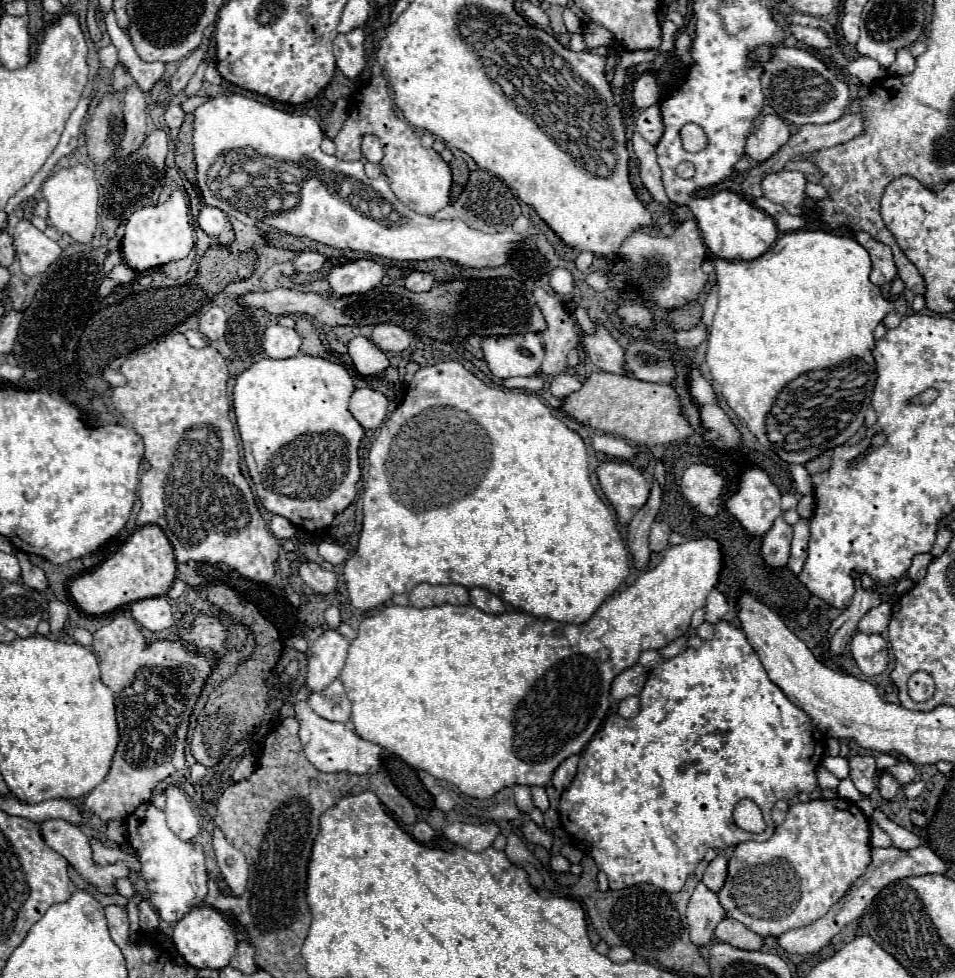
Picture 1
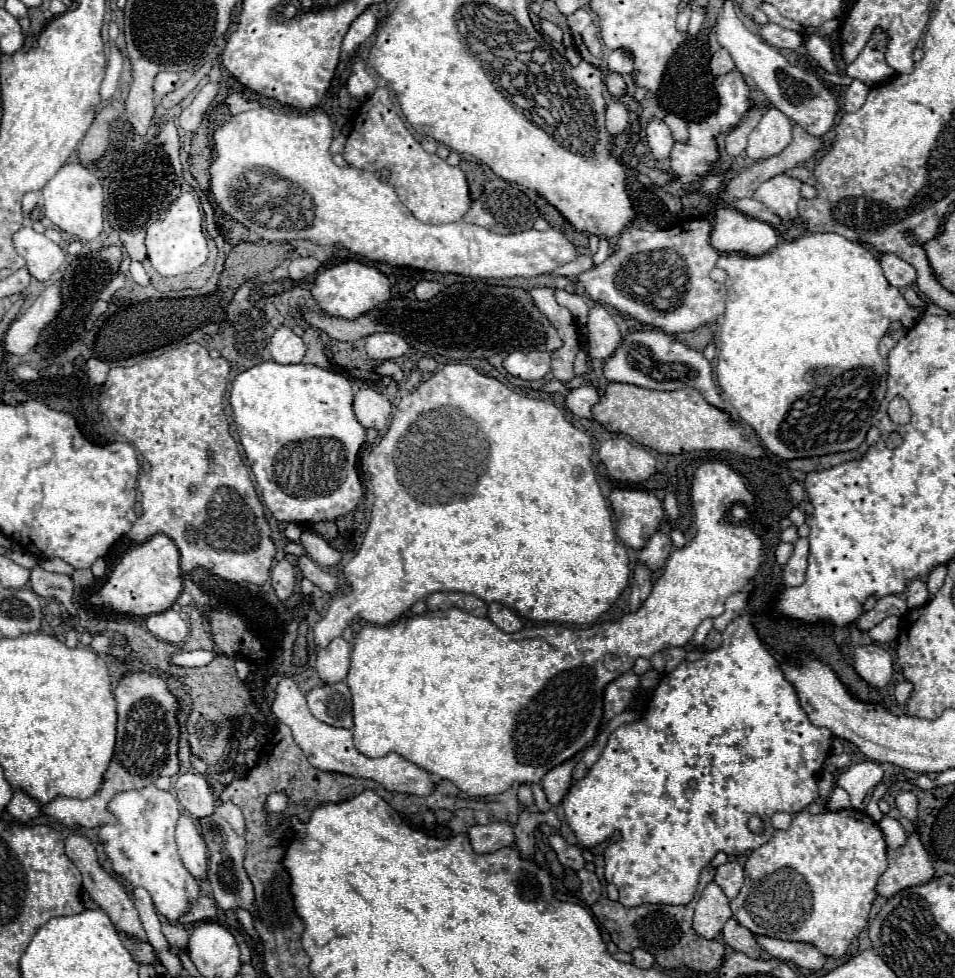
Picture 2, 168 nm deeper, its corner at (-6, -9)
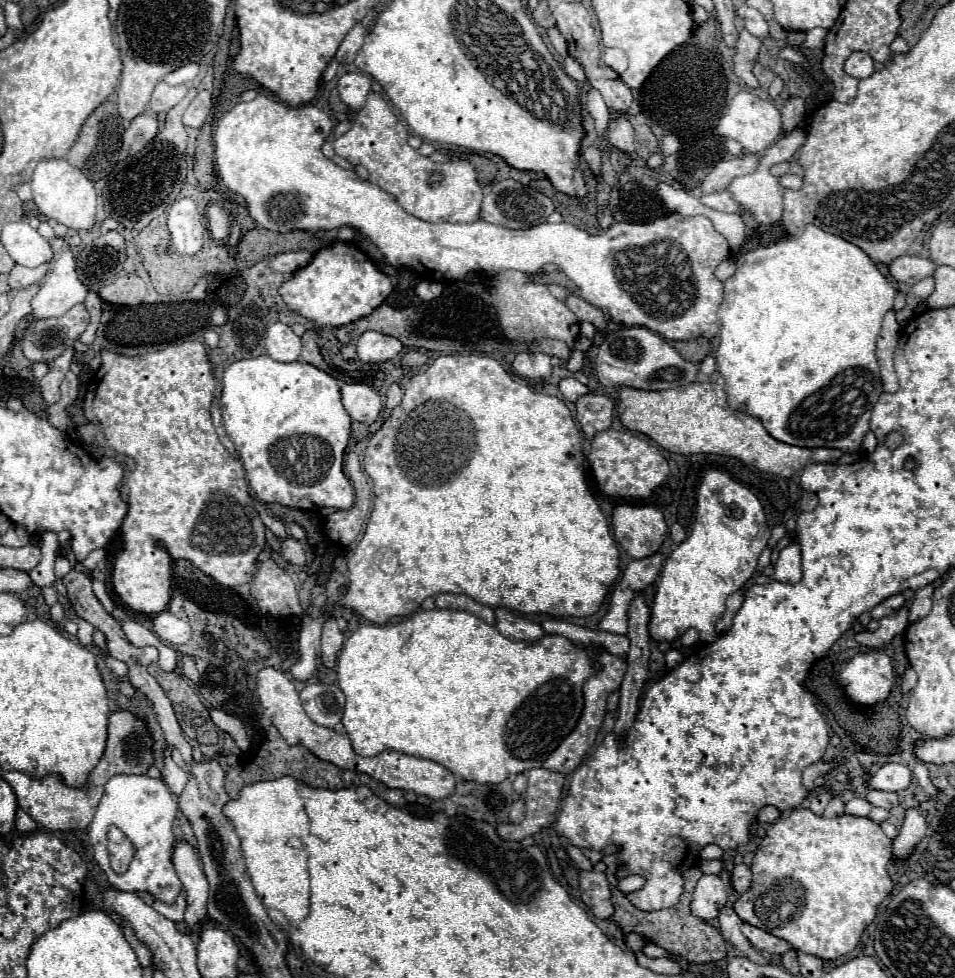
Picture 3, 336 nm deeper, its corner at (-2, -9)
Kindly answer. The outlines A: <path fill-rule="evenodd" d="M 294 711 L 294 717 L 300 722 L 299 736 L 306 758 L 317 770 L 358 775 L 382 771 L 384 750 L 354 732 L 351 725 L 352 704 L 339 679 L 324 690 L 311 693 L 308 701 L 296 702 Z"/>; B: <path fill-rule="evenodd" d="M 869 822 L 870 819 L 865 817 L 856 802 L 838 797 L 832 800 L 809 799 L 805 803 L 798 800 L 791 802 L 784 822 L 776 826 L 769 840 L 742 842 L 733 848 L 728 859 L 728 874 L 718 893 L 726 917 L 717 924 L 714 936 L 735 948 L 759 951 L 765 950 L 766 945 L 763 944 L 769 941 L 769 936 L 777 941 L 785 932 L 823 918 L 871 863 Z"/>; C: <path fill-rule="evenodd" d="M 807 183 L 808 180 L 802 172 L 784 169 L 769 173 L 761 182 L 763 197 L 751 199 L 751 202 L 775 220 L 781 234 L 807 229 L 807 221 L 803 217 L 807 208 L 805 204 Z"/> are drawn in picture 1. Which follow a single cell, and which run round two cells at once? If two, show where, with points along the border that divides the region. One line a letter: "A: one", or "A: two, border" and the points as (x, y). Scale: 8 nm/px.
A: two, border (308, 701), (308, 705), (322, 717), (331, 721), (341, 721), (350, 724)
B: two, border (726, 917), (733, 917), (740, 921), (765, 941)
C: two, border (763, 197), (780, 203), (792, 215), (802, 216)

